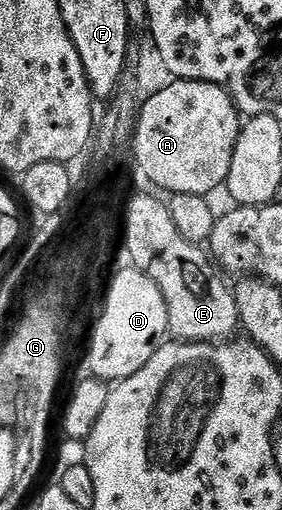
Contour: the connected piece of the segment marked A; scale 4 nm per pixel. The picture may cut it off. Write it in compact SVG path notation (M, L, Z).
M175 80L173 86L160 91L142 108L131 147L132 155L137 155L136 167L144 171L158 189L166 188L166 193L208 197L209 192L224 185L231 170L231 154L235 154L235 142L241 133L242 123L236 104L229 97L229 93L218 84Z

